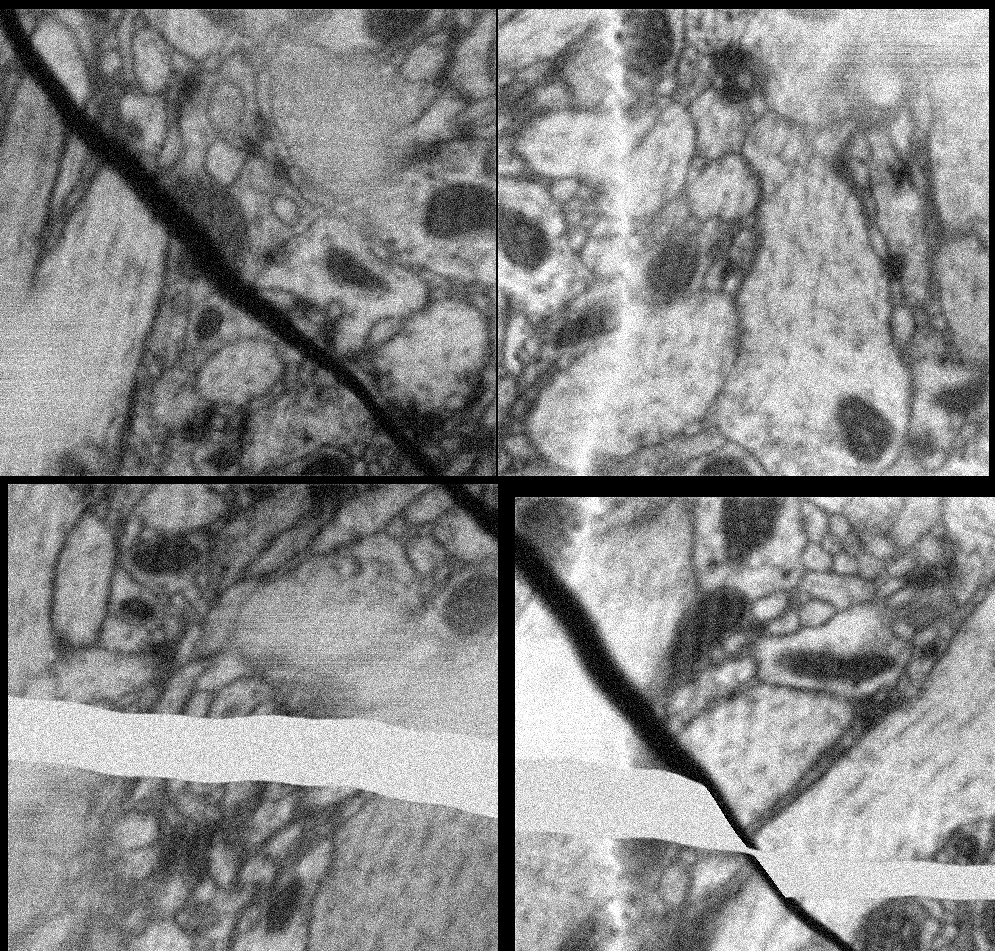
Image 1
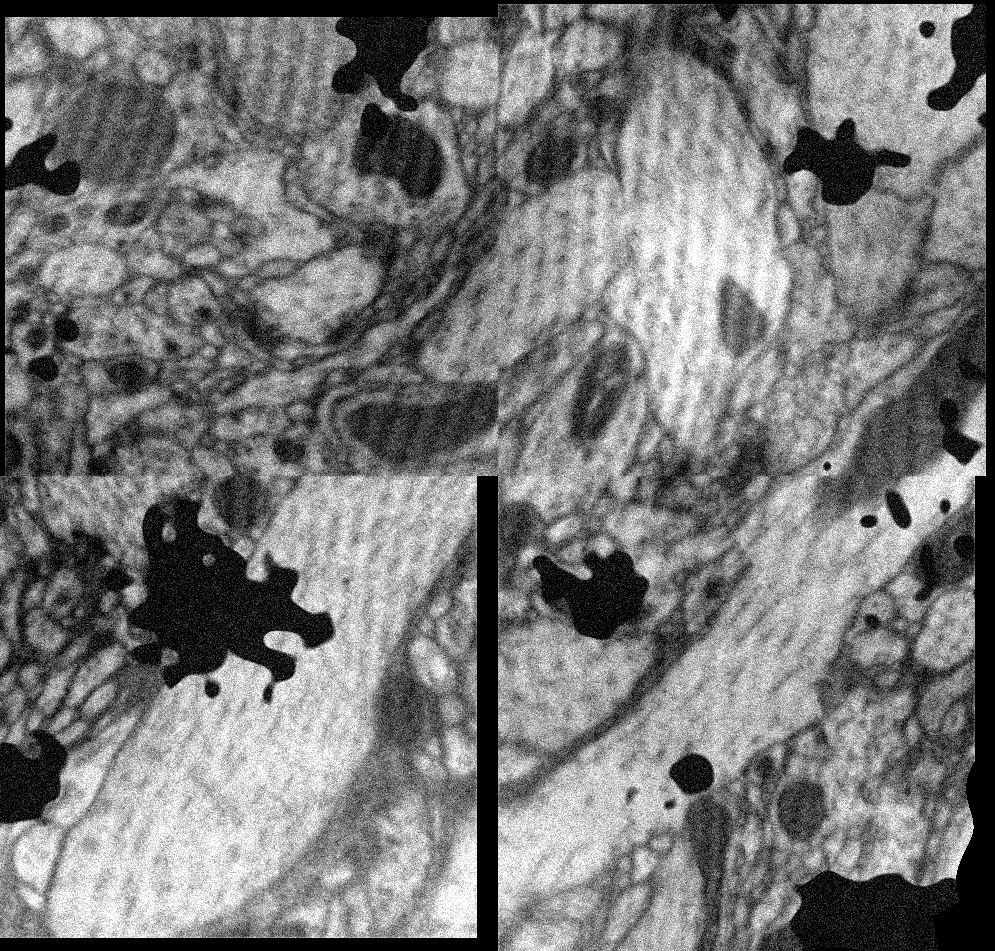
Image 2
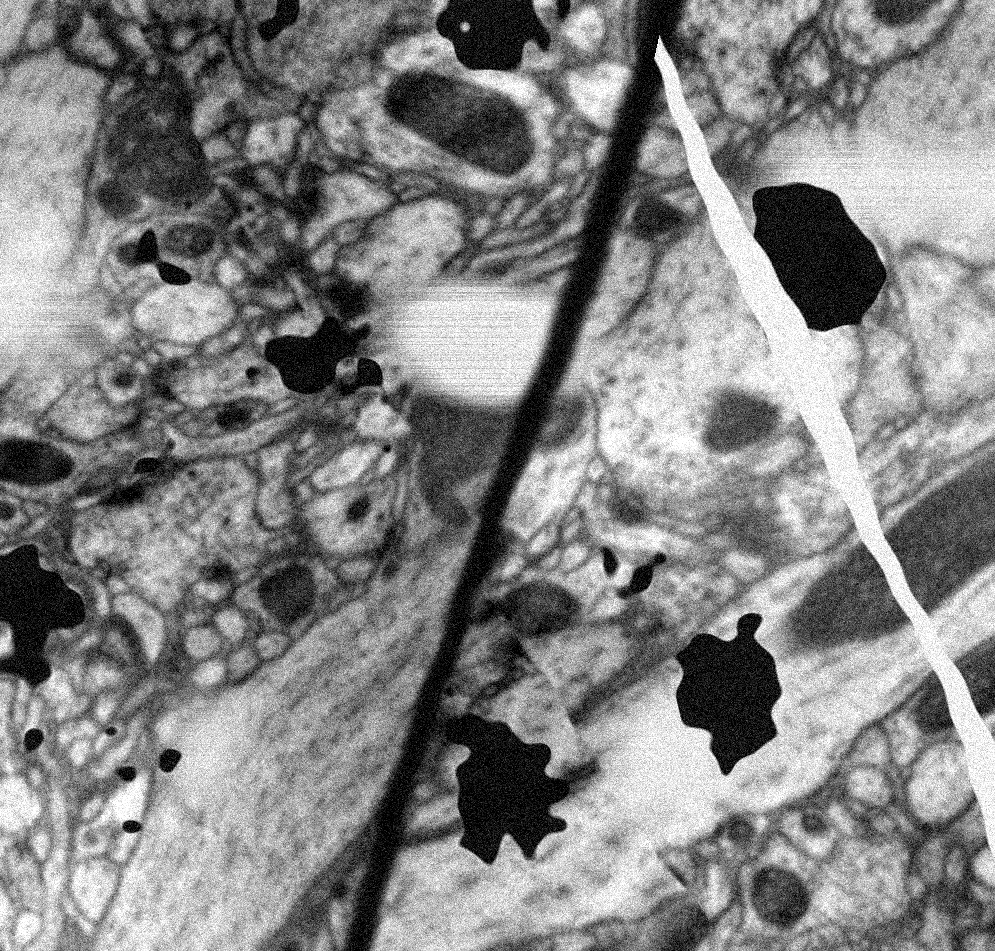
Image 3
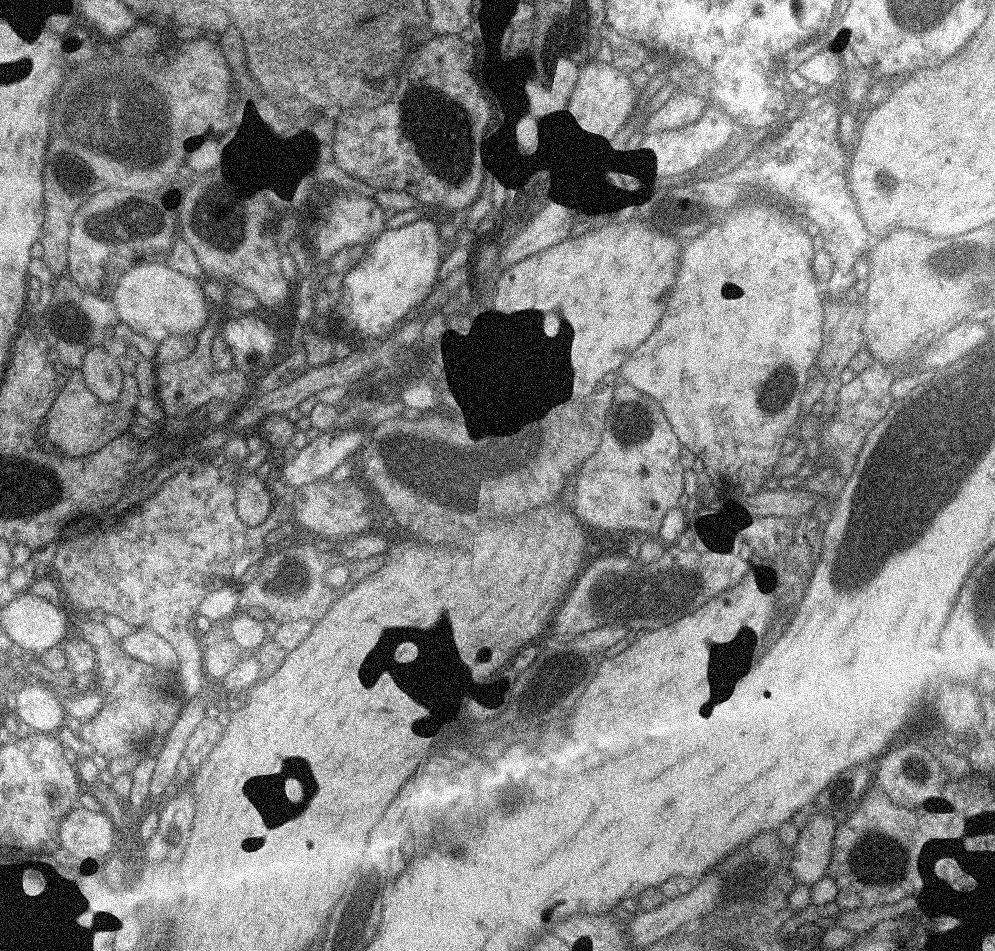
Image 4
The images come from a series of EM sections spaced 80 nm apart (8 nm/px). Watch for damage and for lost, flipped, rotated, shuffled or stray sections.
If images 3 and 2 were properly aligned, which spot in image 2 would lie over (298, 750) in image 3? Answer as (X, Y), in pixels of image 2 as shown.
(290, 646)

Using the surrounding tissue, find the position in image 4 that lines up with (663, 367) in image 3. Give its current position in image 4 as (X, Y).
(700, 353)

